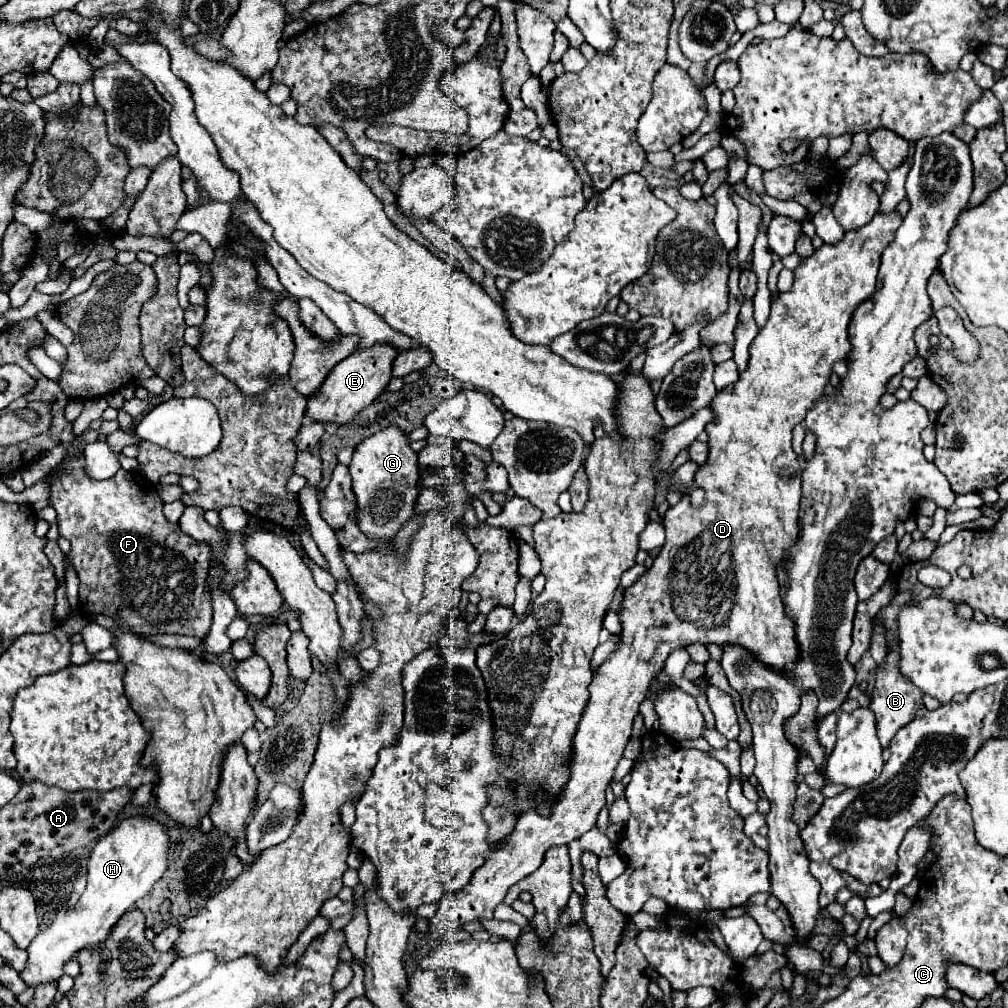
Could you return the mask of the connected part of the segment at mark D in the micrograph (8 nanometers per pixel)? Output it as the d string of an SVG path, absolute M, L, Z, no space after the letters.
M883 213L883 215L875 215L871 223L867 223L865 227L861 229L855 229L855 231L847 231L845 237L837 243L837 245L823 245L821 249L817 249L811 257L805 257L801 259L799 263L799 269L793 271L795 275L795 281L793 281L793 287L791 291L787 293L779 293L773 301L771 301L771 315L765 323L765 327L761 329L761 333L757 335L757 339L753 339L751 347L749 347L749 363L747 363L747 369L739 375L739 381L725 387L725 391L719 391L717 397L713 399L711 403L711 411L715 413L717 419L713 419L705 431L709 435L709 457L703 465L699 465L697 473L695 473L695 479L693 479L693 489L703 489L705 491L705 503L697 509L693 507L689 501L679 501L677 505L669 507L665 517L663 517L663 527L665 527L665 545L659 549L653 565L649 571L645 571L629 589L625 589L625 595L623 595L623 601L621 601L621 611L619 611L619 617L621 617L621 623L623 623L623 629L621 629L621 641L619 641L619 647L615 653L611 653L593 673L593 681L589 685L589 691L591 691L591 697L589 697L589 703L585 707L585 713L579 721L579 729L575 733L575 739L573 739L573 755L571 755L571 765L569 765L569 771L571 771L571 779L569 783L565 785L563 793L561 793L561 799L557 799L557 803L553 805L551 809L551 817L541 817L537 815L533 809L523 813L513 829L513 833L505 839L505 843L501 843L501 847L497 847L497 851L491 851L485 865L479 867L475 873L473 873L473 879L469 881L469 885L465 885L465 891L457 891L453 895L445 895L439 903L437 903L437 913L433 919L429 919L429 933L425 935L427 941L435 941L435 939L443 939L447 933L455 931L455 929L461 929L463 921L477 921L477 919L493 919L493 909L505 899L507 891L511 885L515 885L517 881L521 881L523 877L531 875L541 863L543 863L543 855L547 849L555 847L555 845L567 845L569 841L581 837L583 833L587 833L595 821L597 821L597 815L601 811L601 807L605 805L605 791L607 791L607 785L613 777L613 771L629 743L629 737L631 737L631 725L633 725L633 719L635 715L639 713L639 705L641 701L647 697L647 691L649 691L649 685L651 681L663 671L665 667L665 661L669 657L671 651L679 649L679 647L687 647L689 643L703 643L703 645L709 645L709 643L717 643L717 645L723 645L727 641L731 643L741 643L743 647L747 647L749 651L757 653L761 657L763 663L771 665L771 667L783 667L785 663L789 661L797 661L799 659L799 649L797 649L797 643L795 643L795 637L793 637L793 623L791 619L785 615L783 611L783 603L781 603L781 595L779 595L779 581L777 581L777 573L775 573L775 567L783 561L785 557L785 551L797 543L797 535L799 535L799 501L801 501L801 463L795 455L795 451L791 449L791 431L797 423L803 423L805 421L805 415L807 411L813 407L813 401L819 399L823 395L823 389L825 385L829 383L829 375L831 375L831 367L835 361L839 359L847 359L849 351L851 351L851 345L849 345L849 339L847 339L847 325L851 321L851 315L853 311L857 309L857 305L861 305L865 299L869 299L873 293L875 293L875 279L877 279L877 271L879 271L879 259L881 259L881 251L893 241L893 235L897 231L897 227L901 225L901 217L897 213Z

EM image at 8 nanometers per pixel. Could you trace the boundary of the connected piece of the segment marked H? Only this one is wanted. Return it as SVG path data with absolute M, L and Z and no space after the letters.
M131 817L121 821L117 829L109 835L101 837L89 857L89 877L87 889L79 897L72 910L59 911L51 925L37 933L37 937L27 947L29 959L25 969L19 973L25 985L41 985L59 981L63 973L63 965L77 957L77 953L89 945L103 943L109 937L113 925L121 919L125 911L129 911L137 899L147 895L155 881L167 869L167 849L169 837L167 829L145 817Z

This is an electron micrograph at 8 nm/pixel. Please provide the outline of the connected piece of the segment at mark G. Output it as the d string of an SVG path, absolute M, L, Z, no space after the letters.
M385 427L385 431L365 439L355 447L349 471L357 495L357 525L371 539L391 541L401 525L415 515L415 499L419 495L415 487L419 479L417 453L409 447L407 435L397 427Z

